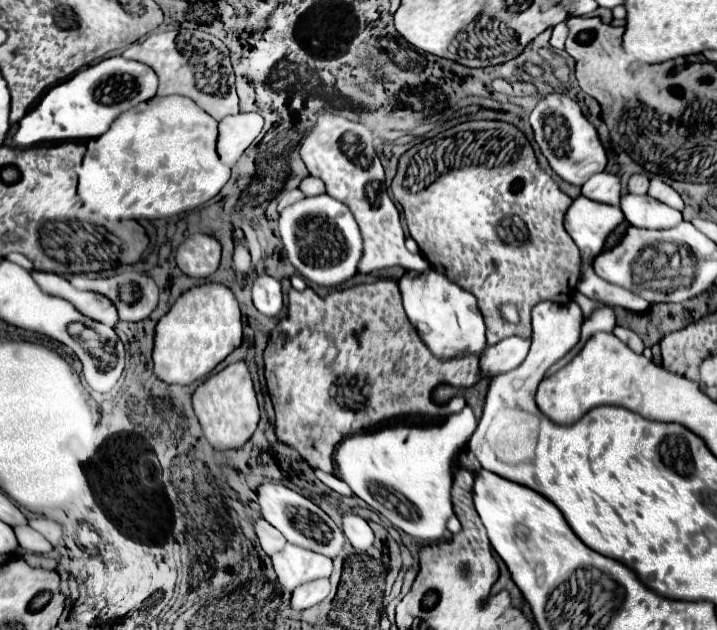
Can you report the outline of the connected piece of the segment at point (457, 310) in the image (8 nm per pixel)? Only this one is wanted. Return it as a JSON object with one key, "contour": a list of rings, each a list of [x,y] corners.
{"contour":[[[414,271],[404,273],[404,277],[398,281],[400,293],[404,299],[404,309],[412,325],[418,329],[422,341],[426,347],[438,357],[438,359],[452,359],[458,355],[480,355],[486,345],[486,327],[482,321],[482,315],[476,305],[476,297],[452,281],[448,281],[442,273],[430,271],[416,275]]]}

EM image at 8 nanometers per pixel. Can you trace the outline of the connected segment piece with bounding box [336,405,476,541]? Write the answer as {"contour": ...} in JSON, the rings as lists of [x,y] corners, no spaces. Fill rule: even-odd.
{"contour":[[[466,405],[460,413],[450,415],[444,425],[398,425],[376,433],[352,435],[336,451],[338,475],[396,529],[416,539],[438,541],[446,531],[448,517],[454,513],[450,501],[452,461],[468,445],[474,429],[476,417]]]}

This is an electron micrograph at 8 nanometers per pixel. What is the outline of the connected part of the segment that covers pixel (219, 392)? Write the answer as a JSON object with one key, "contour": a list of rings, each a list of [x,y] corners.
{"contour":[[[244,361],[232,363],[224,367],[222,371],[208,377],[192,395],[194,413],[202,425],[204,437],[214,449],[238,449],[242,447],[256,431],[256,425],[260,421],[258,401],[252,385],[250,371]]]}

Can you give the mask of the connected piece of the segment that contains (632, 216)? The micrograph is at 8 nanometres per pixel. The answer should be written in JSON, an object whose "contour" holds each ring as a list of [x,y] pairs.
{"contour":[[[624,195],[622,211],[634,227],[644,229],[670,229],[682,221],[682,213],[652,199],[650,195]]]}

